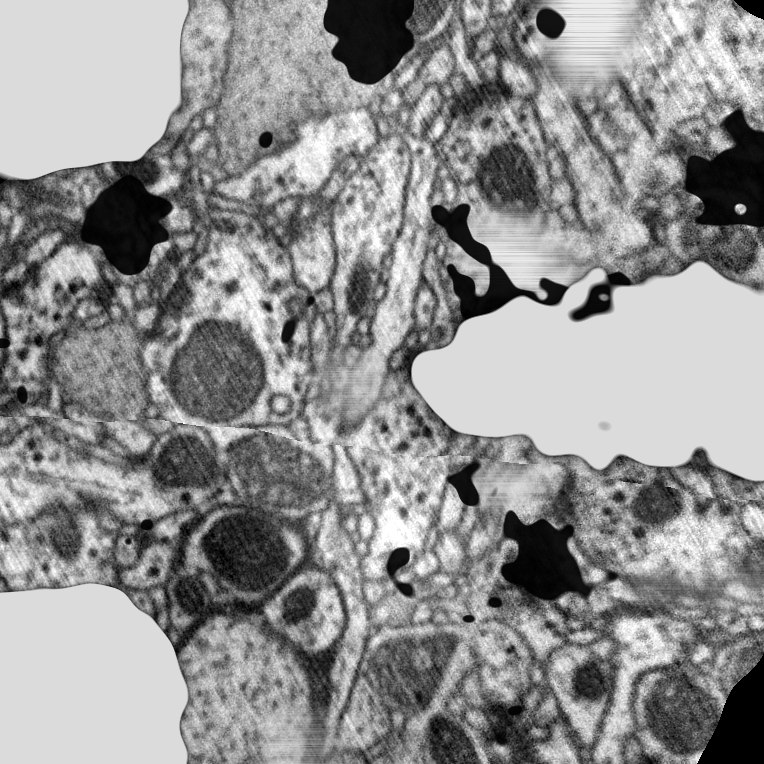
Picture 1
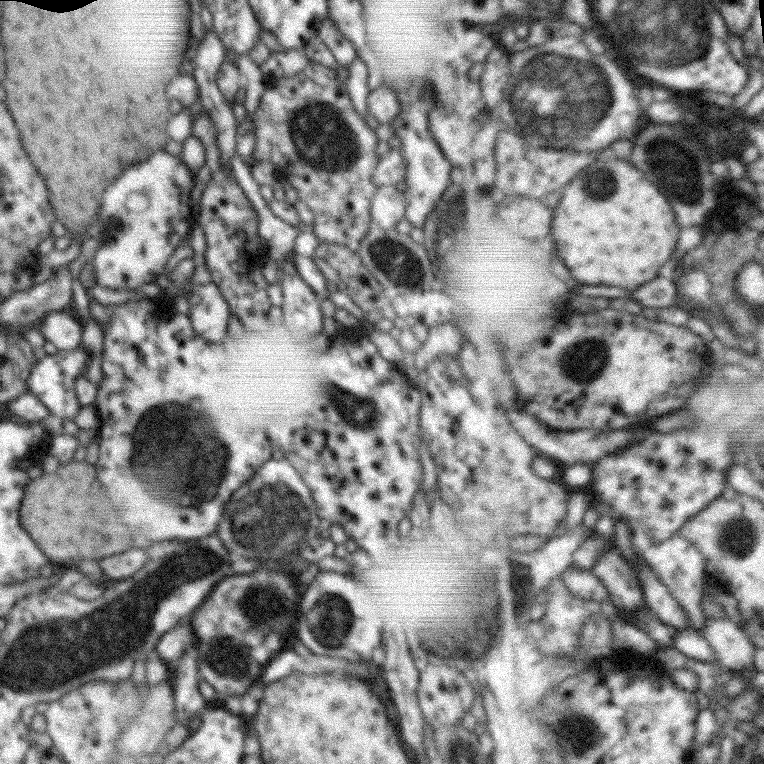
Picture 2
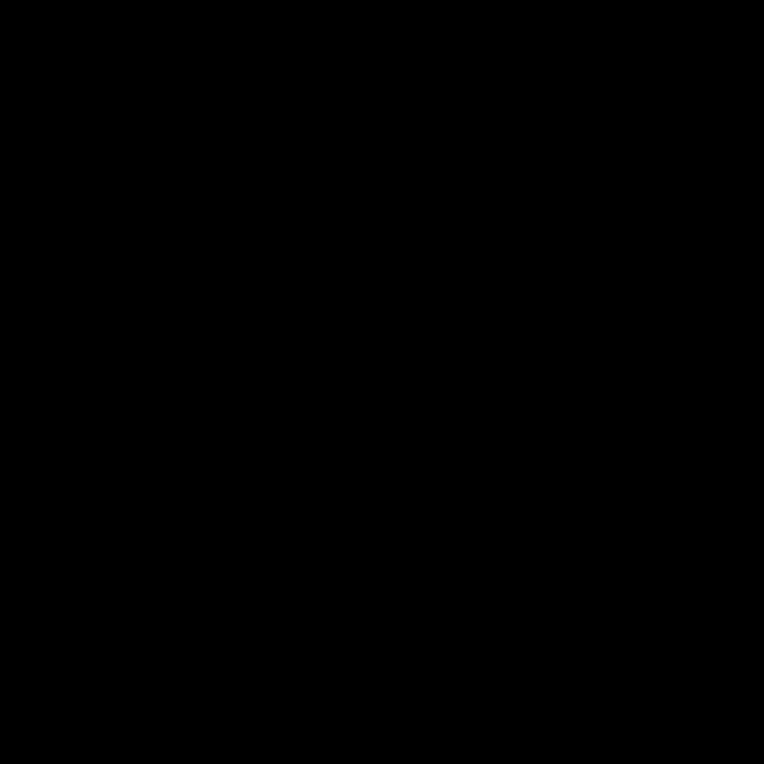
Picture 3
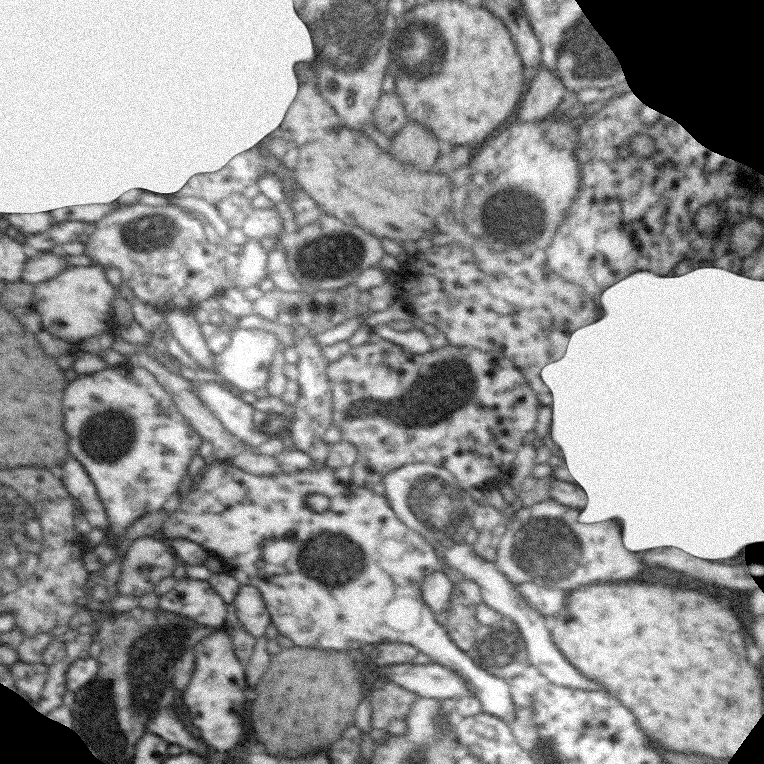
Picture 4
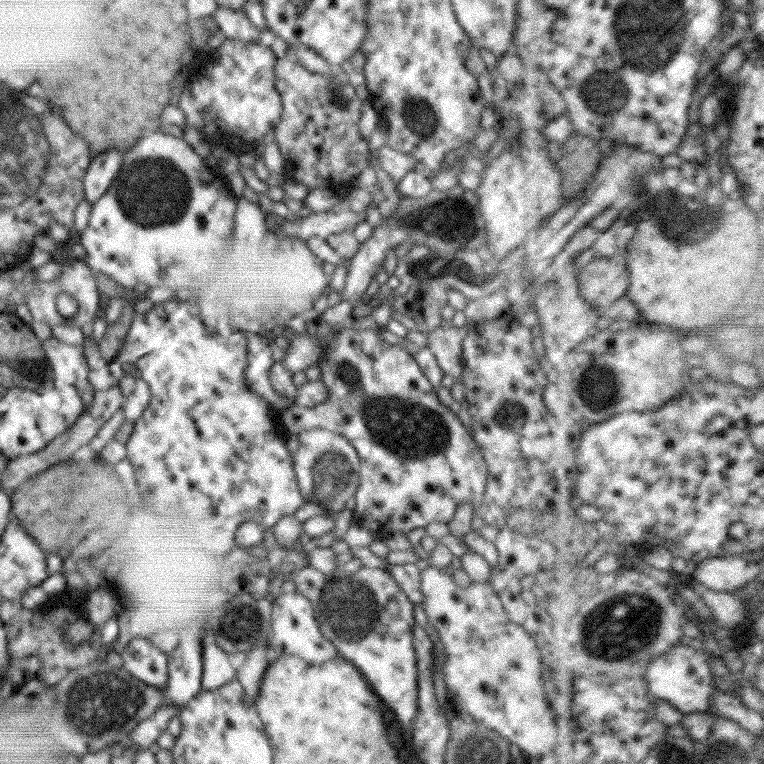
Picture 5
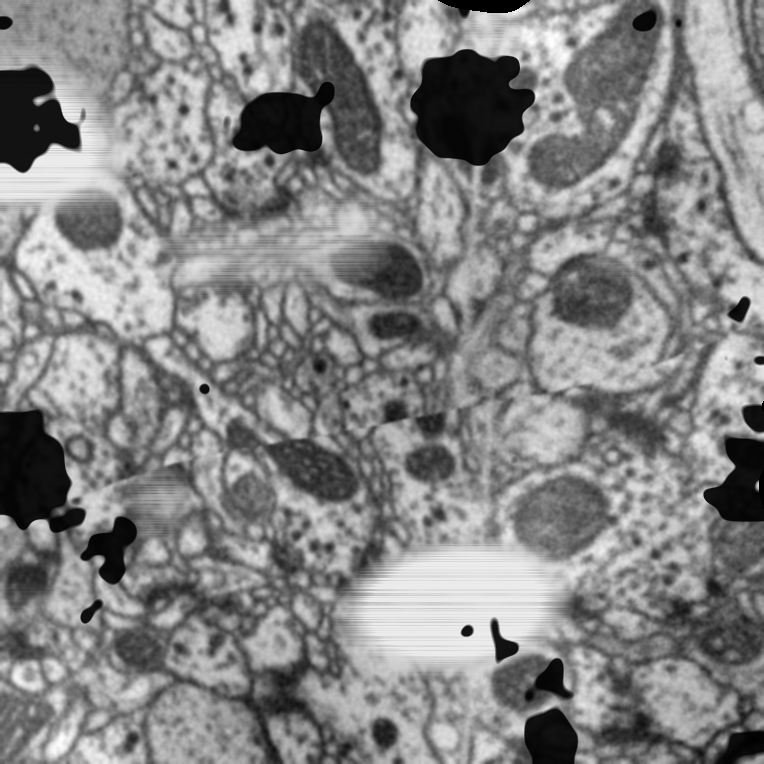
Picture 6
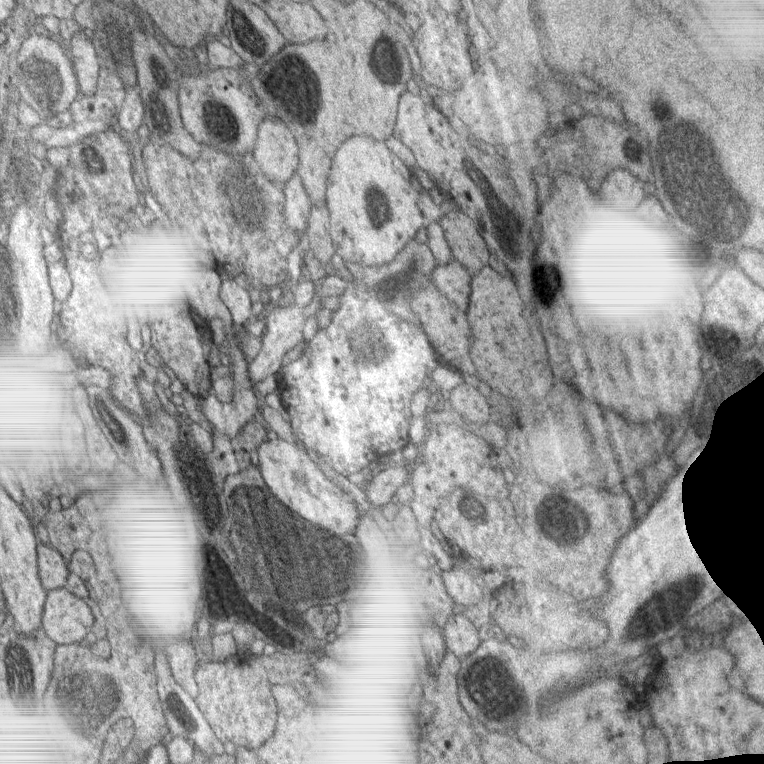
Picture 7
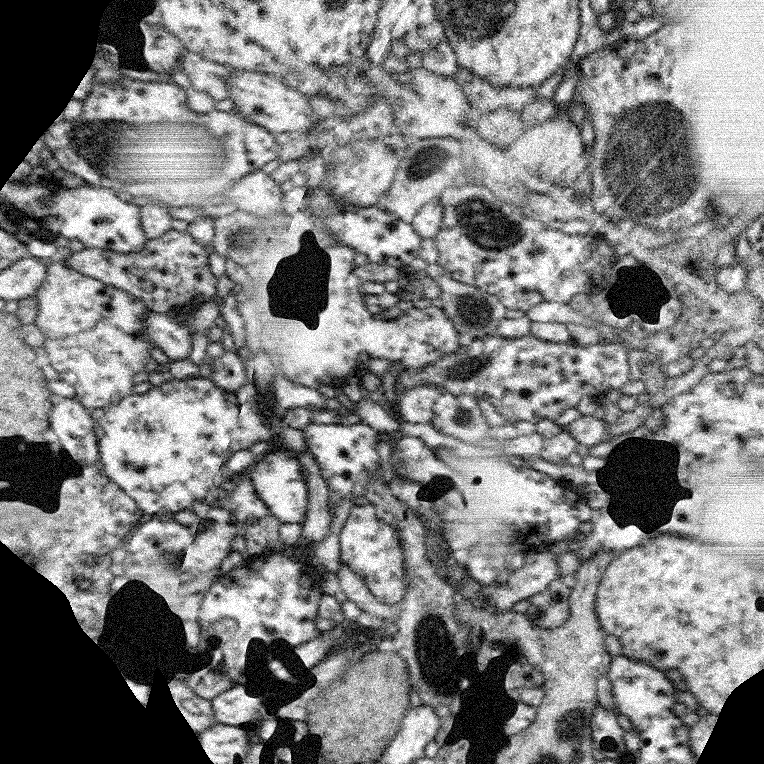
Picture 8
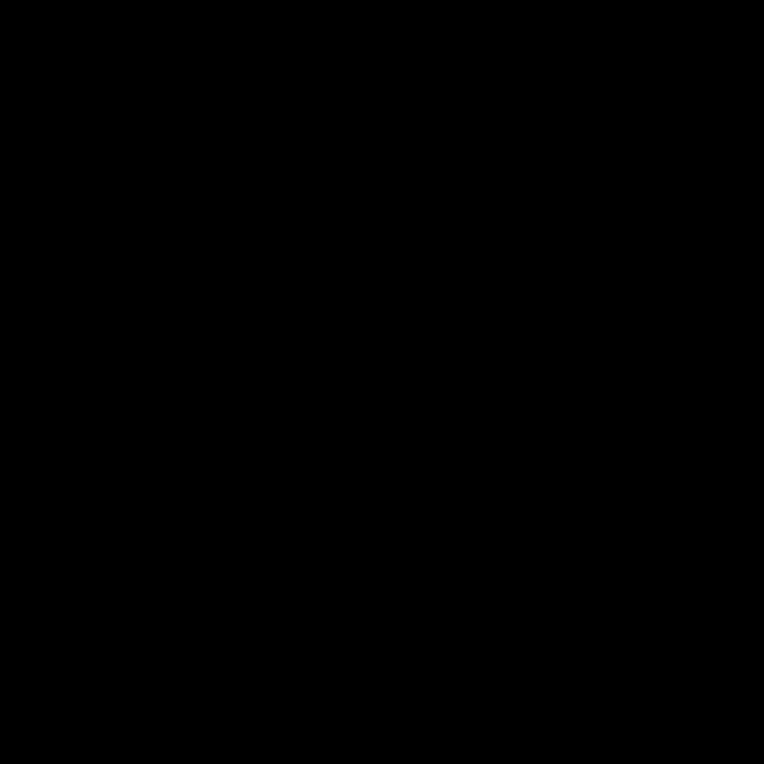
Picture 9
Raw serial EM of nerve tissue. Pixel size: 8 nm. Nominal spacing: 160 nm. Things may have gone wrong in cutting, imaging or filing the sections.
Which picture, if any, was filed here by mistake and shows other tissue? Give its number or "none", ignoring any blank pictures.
7

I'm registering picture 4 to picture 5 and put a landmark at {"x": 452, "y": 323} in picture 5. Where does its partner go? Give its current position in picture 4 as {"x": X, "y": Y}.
{"x": 370, "y": 307}

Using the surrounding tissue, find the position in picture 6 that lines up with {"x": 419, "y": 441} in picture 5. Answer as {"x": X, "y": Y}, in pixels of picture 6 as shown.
{"x": 341, "y": 486}

